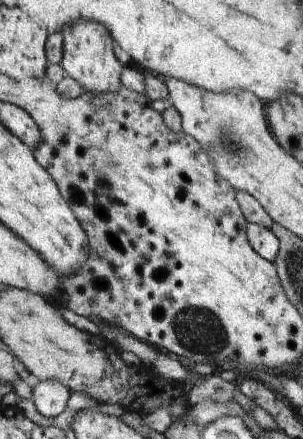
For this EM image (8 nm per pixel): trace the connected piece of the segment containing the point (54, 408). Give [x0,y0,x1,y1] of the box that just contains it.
[32,380,70,419]

